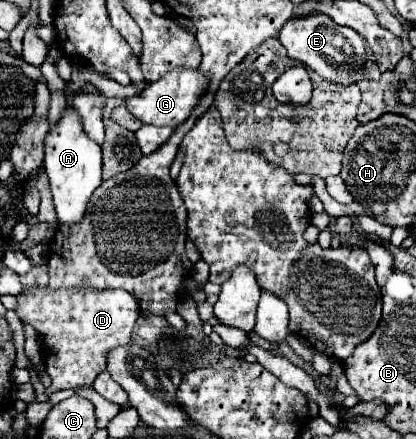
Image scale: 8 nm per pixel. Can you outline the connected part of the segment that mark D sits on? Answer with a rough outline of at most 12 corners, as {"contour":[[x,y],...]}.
{"contour":[[50,287],[16,315],[46,347],[45,393],[92,385],[141,311],[130,293]]}

